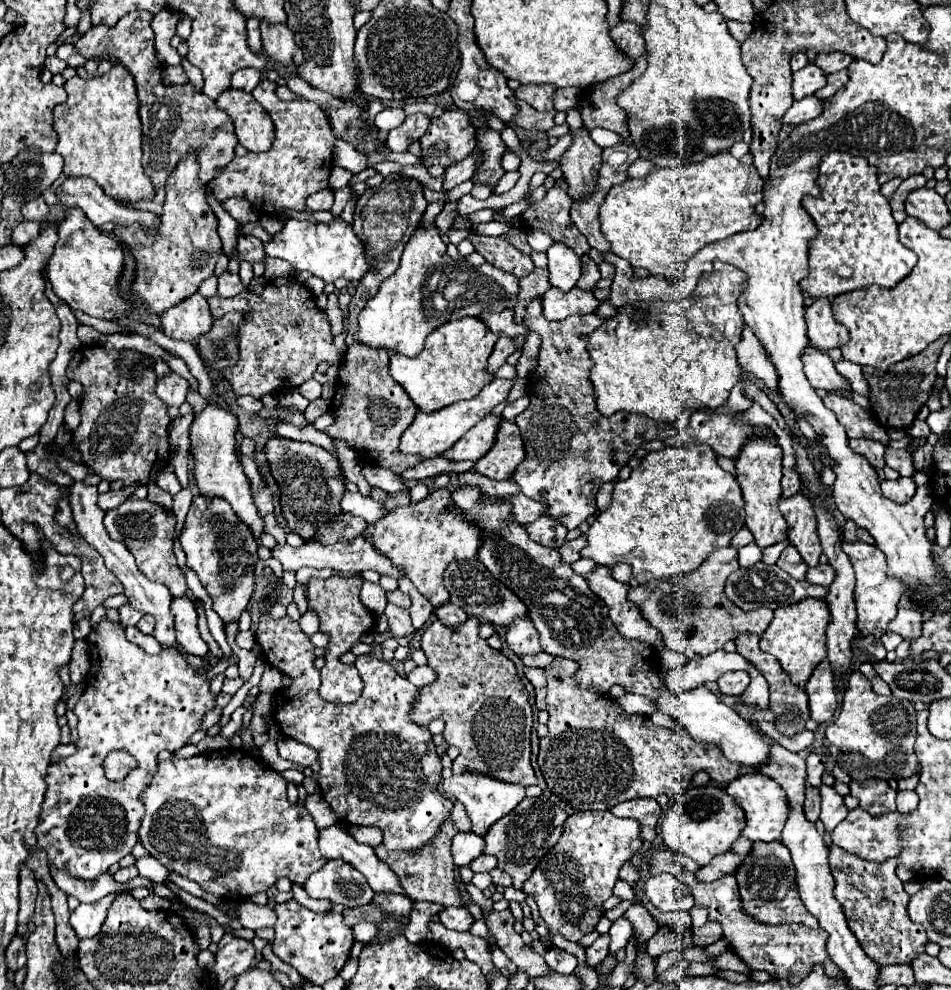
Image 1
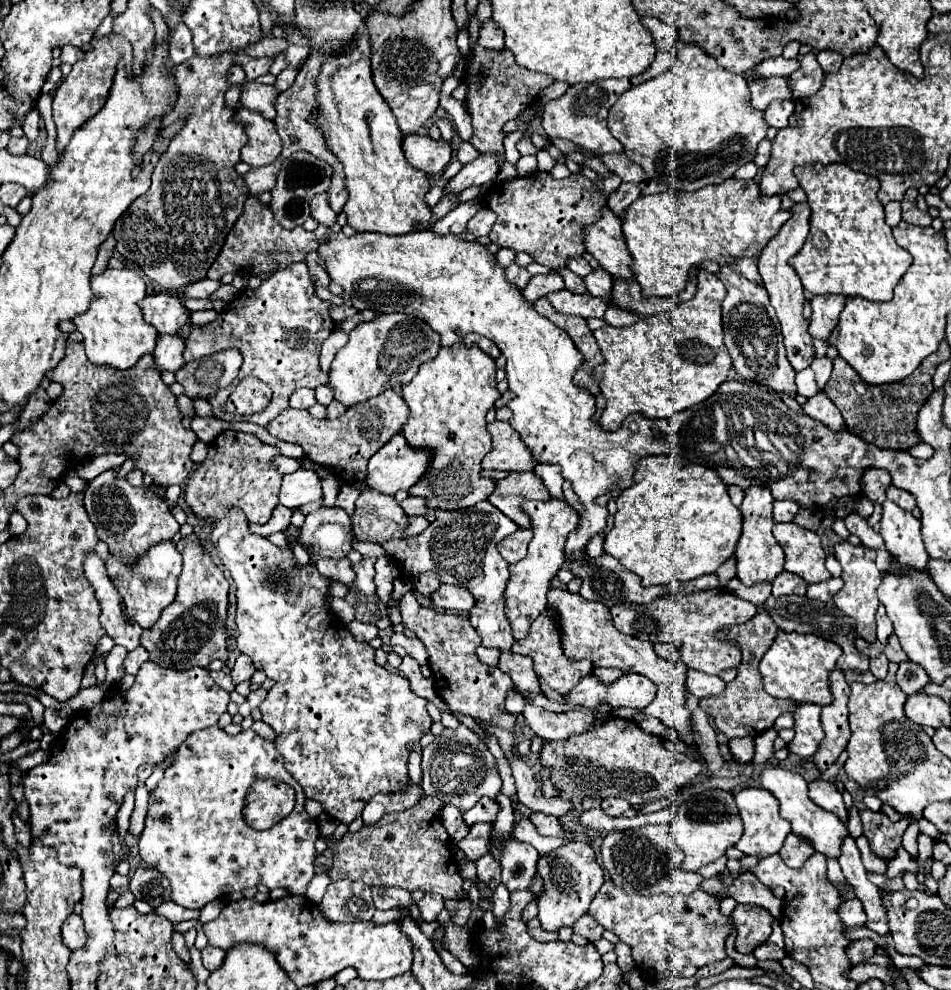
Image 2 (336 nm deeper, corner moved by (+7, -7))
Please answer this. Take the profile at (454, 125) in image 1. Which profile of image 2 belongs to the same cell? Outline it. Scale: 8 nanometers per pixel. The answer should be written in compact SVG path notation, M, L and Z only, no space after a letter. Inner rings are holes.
M419 134L405 136L401 148L407 162L425 174L441 172L449 164L453 154L449 142L433 140L429 136L419 136Z

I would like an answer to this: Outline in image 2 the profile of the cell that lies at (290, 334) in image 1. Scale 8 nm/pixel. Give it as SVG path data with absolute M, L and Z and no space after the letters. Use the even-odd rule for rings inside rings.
M291 264L289 268L271 274L267 280L261 282L259 288L245 288L231 302L229 310L219 314L215 322L201 328L193 328L183 354L187 362L211 356L221 350L239 348L243 356L239 380L245 376L255 376L273 390L271 404L269 408L265 408L265 412L259 412L257 416L229 416L227 412L221 412L221 404L229 398L229 392L235 388L235 384L231 384L219 390L217 396L207 398L207 402L213 408L213 416L219 416L221 420L249 420L253 424L267 426L279 412L289 408L289 396L297 388L315 390L317 386L323 386L329 378L321 370L319 352L321 344L335 330L335 324L329 316L329 306L331 302L325 302L315 294L309 268L305 264Z

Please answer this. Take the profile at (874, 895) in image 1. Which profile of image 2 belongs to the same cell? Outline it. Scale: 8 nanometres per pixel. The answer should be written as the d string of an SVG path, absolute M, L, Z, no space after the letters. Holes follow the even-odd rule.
M871 938L855 940L855 942L847 948L847 954L849 954L851 964L859 964L859 962L869 960L869 958L875 954L875 948L877 948L877 944L875 944Z

